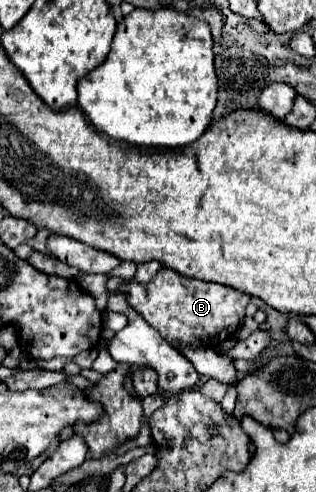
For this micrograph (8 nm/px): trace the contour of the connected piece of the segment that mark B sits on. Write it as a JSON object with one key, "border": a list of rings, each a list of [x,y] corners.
{"border":[[[161,269],[147,285],[147,291],[145,285],[139,285],[137,281],[123,285],[121,291],[129,293],[129,305],[135,307],[135,311],[139,311],[143,319],[163,335],[163,339],[167,339],[169,343],[179,343],[181,347],[221,347],[225,341],[235,337],[239,323],[245,317],[245,307],[251,301],[249,295],[237,289],[219,283],[189,279],[171,269]]]}

